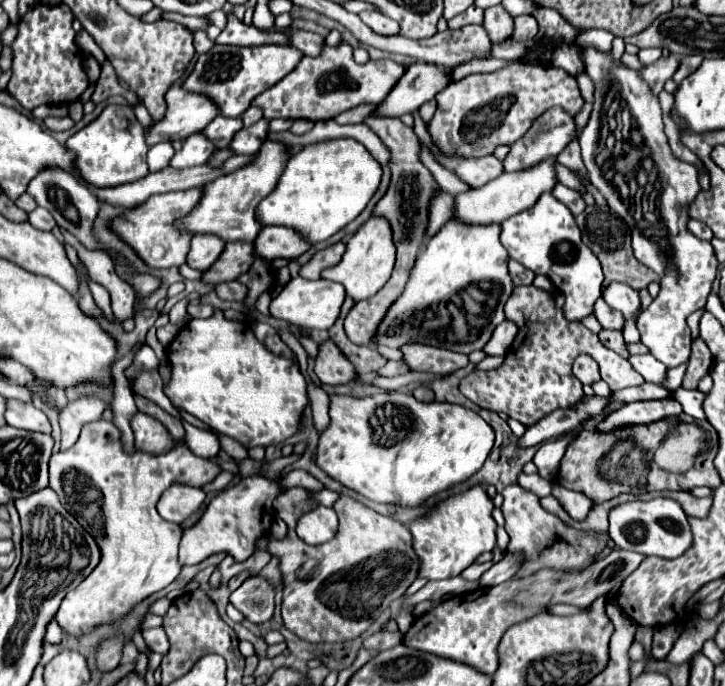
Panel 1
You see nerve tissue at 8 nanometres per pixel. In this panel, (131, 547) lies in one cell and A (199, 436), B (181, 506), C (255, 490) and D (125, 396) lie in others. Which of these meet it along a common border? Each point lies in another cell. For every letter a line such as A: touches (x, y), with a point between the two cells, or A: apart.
A: touches (195, 453)
B: touches (161, 495)
C: touches (178, 548)
D: touches (120, 439)

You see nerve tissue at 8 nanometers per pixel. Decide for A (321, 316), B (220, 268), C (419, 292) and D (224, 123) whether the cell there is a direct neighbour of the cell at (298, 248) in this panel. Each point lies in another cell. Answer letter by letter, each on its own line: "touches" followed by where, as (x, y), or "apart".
A: apart
B: touches (253, 250)
C: apart
D: apart

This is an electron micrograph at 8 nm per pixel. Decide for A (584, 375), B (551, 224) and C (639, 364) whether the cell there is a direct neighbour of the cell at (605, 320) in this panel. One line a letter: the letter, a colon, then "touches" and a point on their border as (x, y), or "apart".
A: apart
B: touches (593, 303)
C: apart

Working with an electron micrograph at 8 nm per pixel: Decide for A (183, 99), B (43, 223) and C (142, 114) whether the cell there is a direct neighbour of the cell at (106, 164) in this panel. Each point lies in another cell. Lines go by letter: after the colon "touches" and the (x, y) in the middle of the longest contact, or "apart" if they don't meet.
A: touches (145, 139)
B: apart
C: touches (137, 119)

